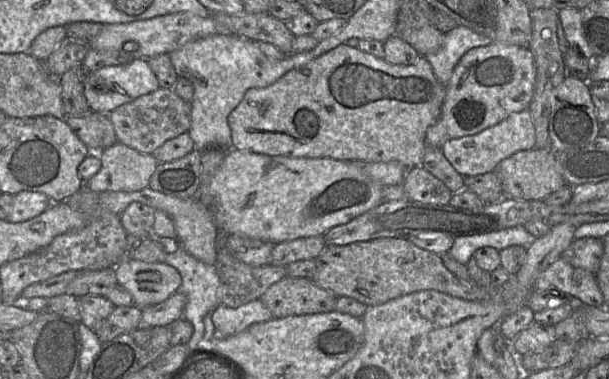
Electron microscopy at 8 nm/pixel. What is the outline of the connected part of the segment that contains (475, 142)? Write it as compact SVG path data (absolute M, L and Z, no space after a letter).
M529 109L512 113L500 123L475 135L452 139L440 149L454 169L463 177L496 171L499 163L512 154L535 147L535 130Z

